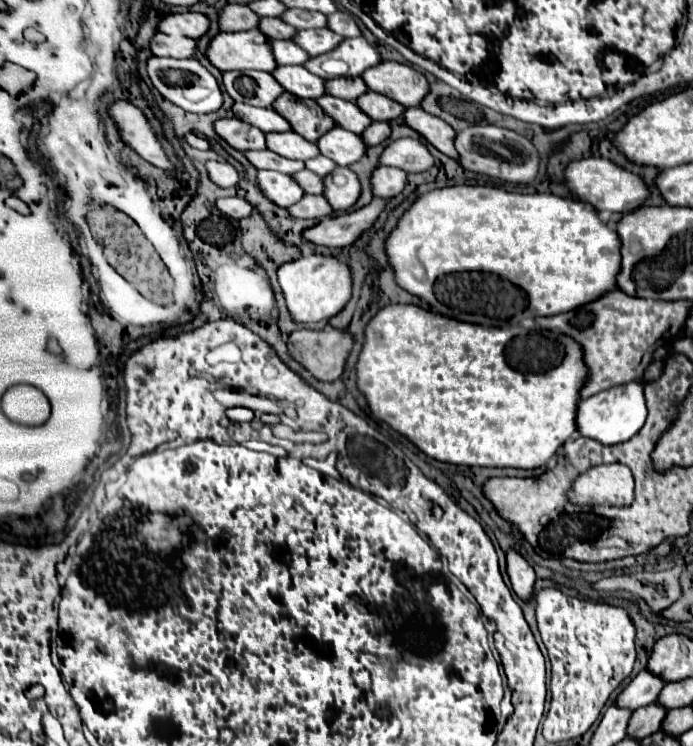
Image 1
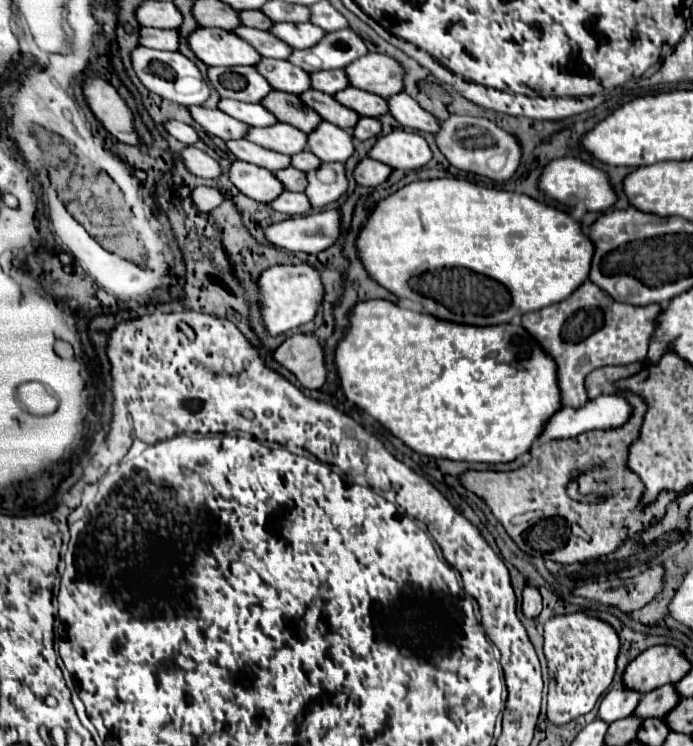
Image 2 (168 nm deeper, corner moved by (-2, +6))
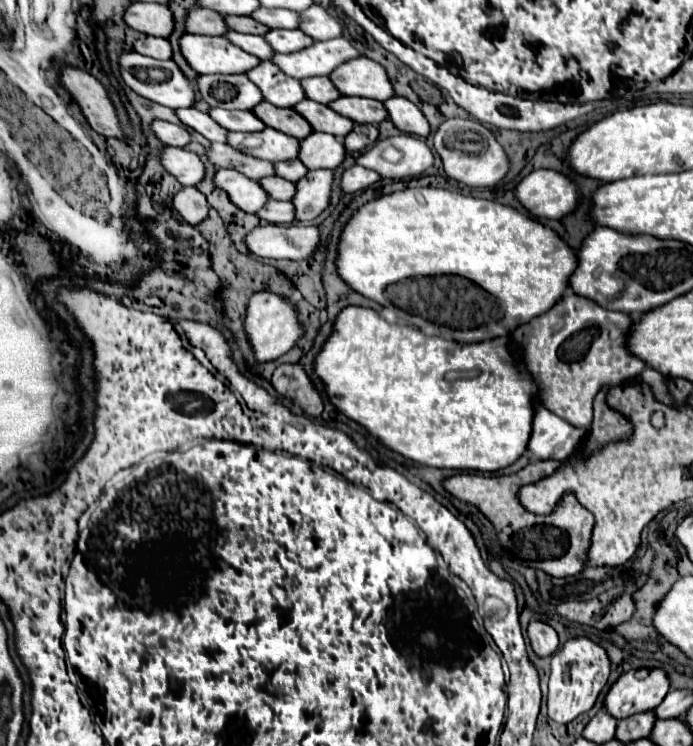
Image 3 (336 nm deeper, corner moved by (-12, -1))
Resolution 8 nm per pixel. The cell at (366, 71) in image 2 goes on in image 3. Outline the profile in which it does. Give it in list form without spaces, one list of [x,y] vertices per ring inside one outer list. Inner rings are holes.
[[[364,56],[340,64],[328,78],[342,96],[362,96],[384,102],[394,94],[386,70]]]

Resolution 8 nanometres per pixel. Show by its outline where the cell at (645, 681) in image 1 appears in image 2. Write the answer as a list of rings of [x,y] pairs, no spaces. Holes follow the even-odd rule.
[[[618,687],[606,693],[606,697],[600,703],[598,717],[604,719],[606,723],[614,723],[616,719],[624,719],[626,715],[632,715],[634,709],[640,703],[642,693],[628,689],[628,687]]]

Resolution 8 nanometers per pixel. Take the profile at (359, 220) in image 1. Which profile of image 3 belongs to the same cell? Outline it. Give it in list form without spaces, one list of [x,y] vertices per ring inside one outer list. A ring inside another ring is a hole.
[[[256,226],[244,236],[246,248],[260,258],[310,258],[320,242],[318,226]]]

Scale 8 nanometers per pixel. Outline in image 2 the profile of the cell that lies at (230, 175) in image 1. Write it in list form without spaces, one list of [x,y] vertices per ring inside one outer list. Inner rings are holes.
[[[186,147],[182,151],[184,163],[188,167],[190,173],[198,175],[198,177],[208,177],[208,179],[218,179],[222,175],[222,167],[216,159],[212,159],[210,155],[206,155],[204,151],[196,149],[196,147]]]

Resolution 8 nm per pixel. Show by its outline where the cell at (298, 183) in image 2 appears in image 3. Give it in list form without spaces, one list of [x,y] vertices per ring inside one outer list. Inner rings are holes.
[[[266,176],[260,178],[258,184],[262,186],[262,190],[268,194],[268,198],[272,196],[274,200],[292,200],[294,194],[294,184],[280,178],[280,176]]]

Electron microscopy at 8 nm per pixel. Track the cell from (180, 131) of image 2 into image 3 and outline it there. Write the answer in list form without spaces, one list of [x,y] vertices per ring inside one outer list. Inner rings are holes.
[[[154,120],[150,128],[152,128],[154,136],[160,138],[168,146],[180,146],[182,148],[192,140],[190,134],[182,126],[176,126],[176,124],[170,124],[170,122],[164,122],[164,120]]]

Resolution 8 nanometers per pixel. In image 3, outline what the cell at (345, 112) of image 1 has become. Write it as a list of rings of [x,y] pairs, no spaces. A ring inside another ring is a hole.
[[[308,98],[298,102],[294,108],[302,118],[306,118],[306,122],[312,126],[314,132],[328,132],[338,138],[344,138],[348,134],[348,130],[352,130],[352,126],[354,126],[348,118],[344,118],[344,116],[336,114],[334,110],[330,110],[328,106],[308,100]]]

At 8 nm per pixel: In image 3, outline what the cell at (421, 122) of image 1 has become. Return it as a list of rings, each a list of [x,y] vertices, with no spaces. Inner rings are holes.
[[[392,96],[384,102],[384,106],[388,110],[388,118],[392,120],[392,124],[400,132],[416,134],[416,136],[428,136],[430,134],[428,120],[420,112],[420,108],[414,102],[410,102],[408,98]]]

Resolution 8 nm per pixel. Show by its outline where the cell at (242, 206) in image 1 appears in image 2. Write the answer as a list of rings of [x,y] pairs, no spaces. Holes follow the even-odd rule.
[[[196,187],[194,189],[194,205],[198,211],[210,213],[222,201],[224,201],[224,195],[218,189],[212,189],[212,187]]]

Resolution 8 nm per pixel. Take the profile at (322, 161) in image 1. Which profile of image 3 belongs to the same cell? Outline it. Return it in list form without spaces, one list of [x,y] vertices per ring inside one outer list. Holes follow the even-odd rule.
[[[286,160],[286,162],[274,164],[274,174],[290,182],[296,182],[296,178],[302,178],[306,172],[308,168],[304,168],[304,164],[300,164],[298,160]]]

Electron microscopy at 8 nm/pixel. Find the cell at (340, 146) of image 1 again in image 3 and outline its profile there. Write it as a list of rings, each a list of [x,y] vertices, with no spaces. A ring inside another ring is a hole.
[[[312,132],[304,140],[300,140],[300,150],[298,158],[308,170],[316,168],[338,168],[340,162],[344,160],[344,142],[332,134],[320,134]]]

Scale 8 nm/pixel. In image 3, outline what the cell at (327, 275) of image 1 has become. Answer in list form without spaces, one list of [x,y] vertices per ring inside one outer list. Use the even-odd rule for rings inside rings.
[[[260,292],[254,294],[246,306],[246,316],[244,316],[244,330],[248,334],[248,342],[252,346],[256,362],[270,362],[286,354],[302,336],[302,326],[298,322],[296,310],[290,302],[280,302],[276,294]]]

